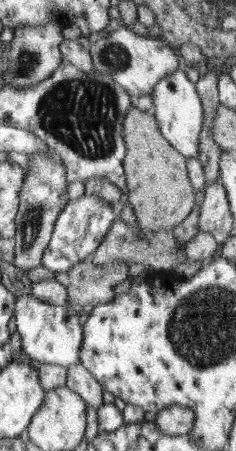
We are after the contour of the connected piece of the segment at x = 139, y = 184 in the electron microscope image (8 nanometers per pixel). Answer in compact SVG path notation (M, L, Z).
M135 106L124 116L123 139L126 186L130 207L137 218L135 225L153 232L174 229L195 206L196 192L187 176L186 158L163 137L153 112L143 112Z

